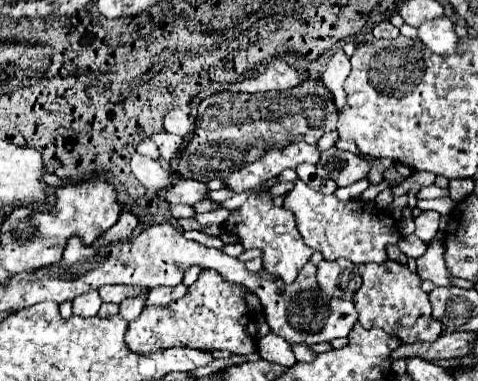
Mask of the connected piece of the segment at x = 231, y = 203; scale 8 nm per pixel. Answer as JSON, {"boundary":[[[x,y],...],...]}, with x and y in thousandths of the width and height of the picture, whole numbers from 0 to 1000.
{"boundary":[[[523,499],[506,504],[502,509],[490,512],[485,520],[479,520],[471,528],[456,530],[456,535],[464,546],[473,546],[477,551],[492,551],[504,543],[527,509],[533,509],[540,501],[542,499]]]}

